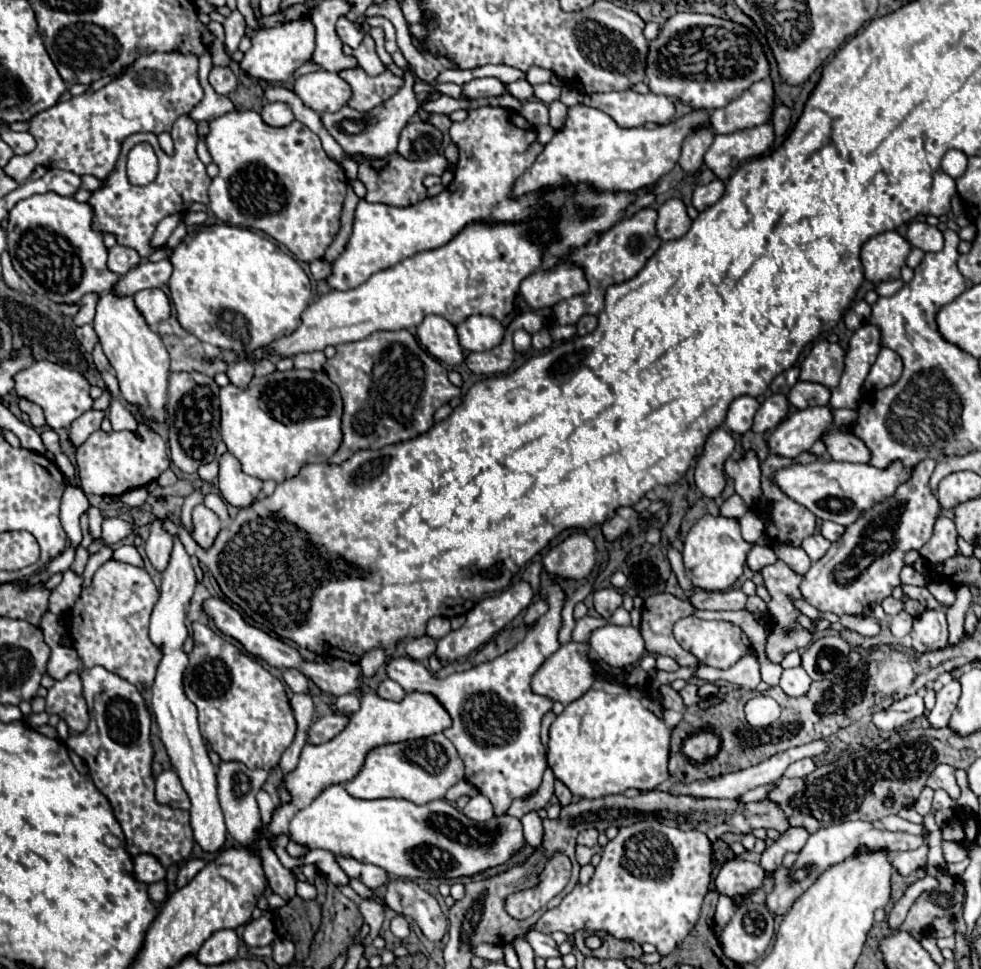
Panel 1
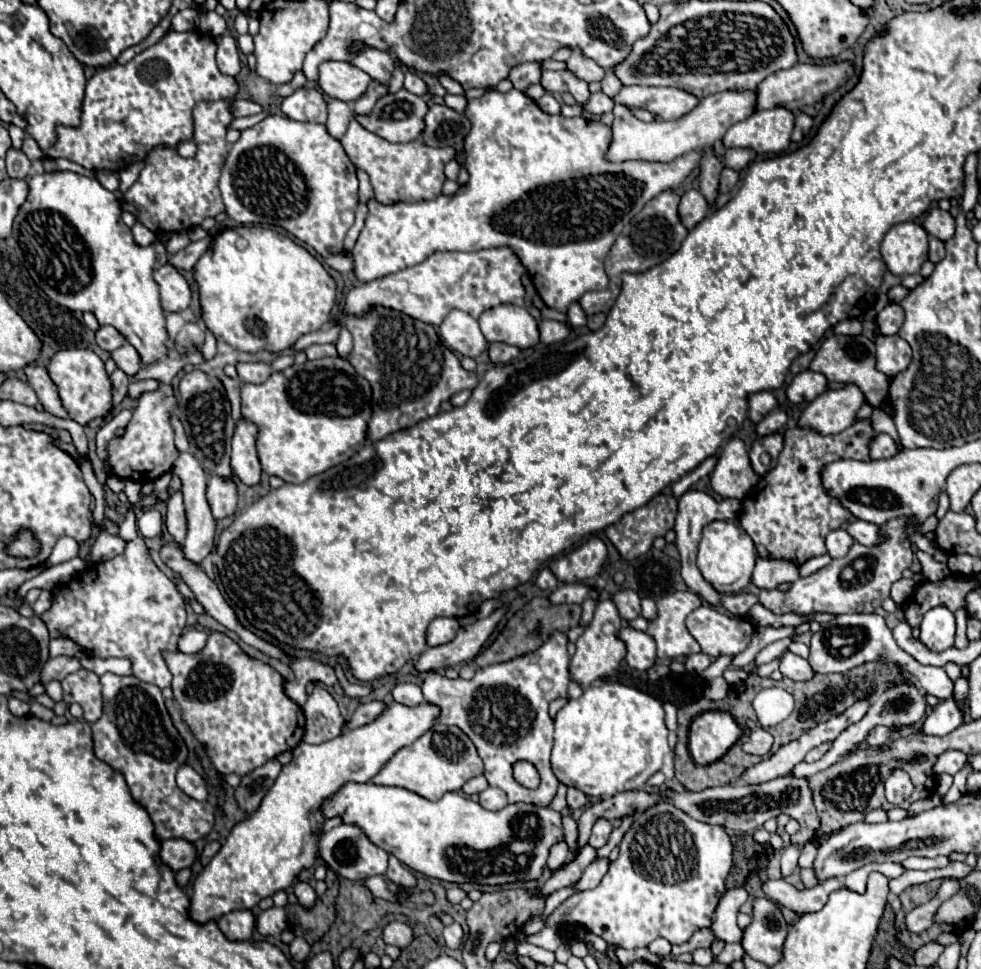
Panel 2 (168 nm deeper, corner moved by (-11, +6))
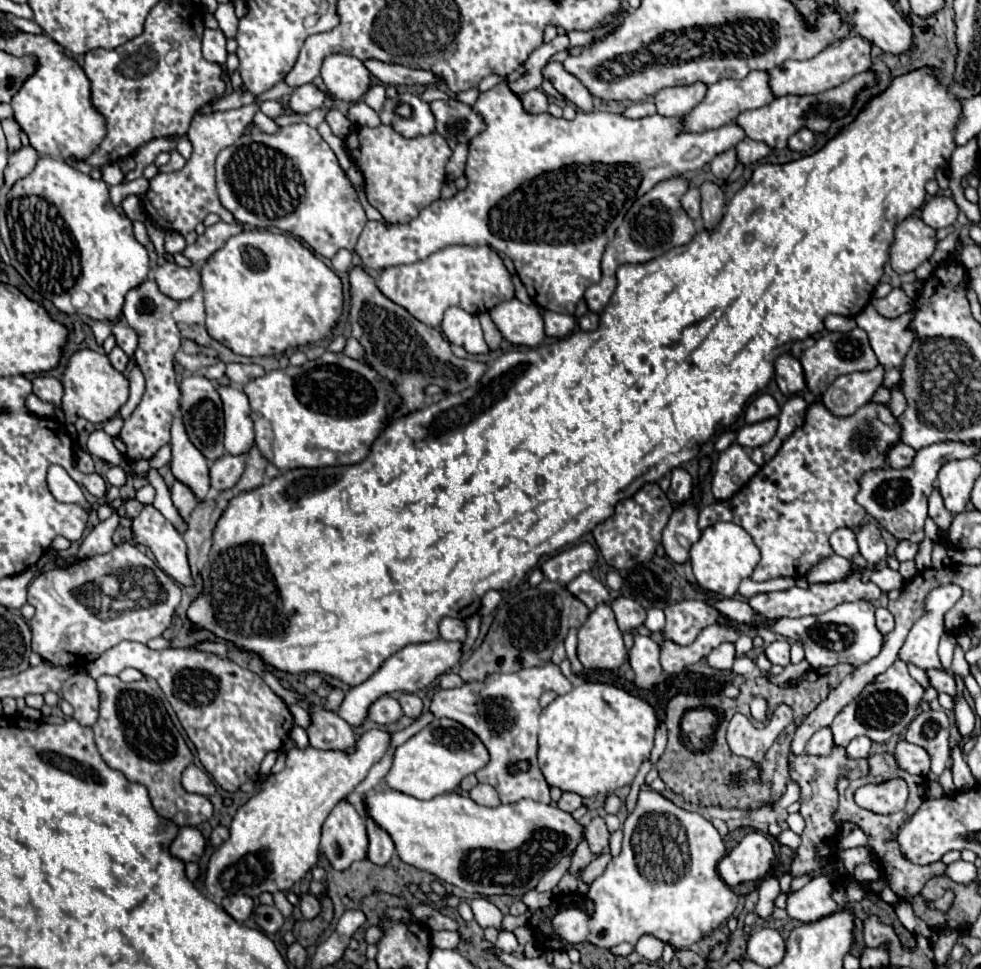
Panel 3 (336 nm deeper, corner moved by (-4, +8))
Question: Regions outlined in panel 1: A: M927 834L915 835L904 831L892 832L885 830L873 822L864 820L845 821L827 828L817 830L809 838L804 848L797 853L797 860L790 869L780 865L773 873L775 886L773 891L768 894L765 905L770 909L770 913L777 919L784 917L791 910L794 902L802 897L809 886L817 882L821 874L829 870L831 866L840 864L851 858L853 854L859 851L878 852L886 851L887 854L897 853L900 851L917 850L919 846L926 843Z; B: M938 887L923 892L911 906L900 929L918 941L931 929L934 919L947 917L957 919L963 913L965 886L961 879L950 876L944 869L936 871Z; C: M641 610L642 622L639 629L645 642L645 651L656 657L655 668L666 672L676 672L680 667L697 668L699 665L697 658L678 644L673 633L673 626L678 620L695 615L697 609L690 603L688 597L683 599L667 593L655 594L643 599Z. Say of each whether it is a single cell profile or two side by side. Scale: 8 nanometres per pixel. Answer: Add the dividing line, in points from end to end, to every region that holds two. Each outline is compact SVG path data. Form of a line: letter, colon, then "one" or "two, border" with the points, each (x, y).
A: one
B: one
C: two, border (655, 655), (667, 655), (680, 666)

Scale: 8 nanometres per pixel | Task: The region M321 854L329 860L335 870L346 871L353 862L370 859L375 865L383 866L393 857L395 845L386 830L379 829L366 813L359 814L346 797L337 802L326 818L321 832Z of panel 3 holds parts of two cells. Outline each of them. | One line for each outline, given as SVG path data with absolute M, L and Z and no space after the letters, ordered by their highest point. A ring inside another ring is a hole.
M346 797L337 802L326 818L321 832L321 854L329 860L335 870L346 871L353 862L366 859L368 852L368 836L363 815L359 814Z
M363 814L369 840L367 858L375 865L383 866L393 857L395 845L386 830L379 829L371 817Z

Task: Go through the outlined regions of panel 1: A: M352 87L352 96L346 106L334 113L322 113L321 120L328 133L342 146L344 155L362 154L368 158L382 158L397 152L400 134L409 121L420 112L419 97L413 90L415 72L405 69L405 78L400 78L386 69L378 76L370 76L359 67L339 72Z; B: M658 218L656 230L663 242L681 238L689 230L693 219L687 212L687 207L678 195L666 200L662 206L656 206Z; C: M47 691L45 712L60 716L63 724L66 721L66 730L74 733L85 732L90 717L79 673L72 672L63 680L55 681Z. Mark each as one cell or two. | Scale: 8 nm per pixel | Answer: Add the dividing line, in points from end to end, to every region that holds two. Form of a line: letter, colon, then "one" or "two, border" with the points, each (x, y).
A: two, border (404, 79), (402, 85), (393, 94), (367, 111), (359, 111), (347, 105)
B: one
C: one

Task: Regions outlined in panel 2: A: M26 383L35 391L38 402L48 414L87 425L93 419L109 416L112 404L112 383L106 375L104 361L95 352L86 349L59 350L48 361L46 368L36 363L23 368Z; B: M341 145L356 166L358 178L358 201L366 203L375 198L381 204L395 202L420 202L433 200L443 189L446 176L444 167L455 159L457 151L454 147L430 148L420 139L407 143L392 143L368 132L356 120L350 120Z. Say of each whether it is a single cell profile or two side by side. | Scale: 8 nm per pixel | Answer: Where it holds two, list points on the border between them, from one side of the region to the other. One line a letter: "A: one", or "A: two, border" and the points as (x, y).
A: two, border (46, 368), (46, 372), (56, 387), (58, 398), (68, 418)
B: two, border (356, 169), (360, 168), (366, 173), (374, 196)

